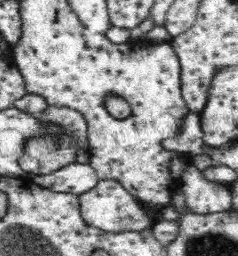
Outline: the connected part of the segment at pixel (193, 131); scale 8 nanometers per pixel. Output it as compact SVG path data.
M190 112L182 118L175 135L165 138L161 145L164 150L193 157L204 152L202 135L200 115Z

